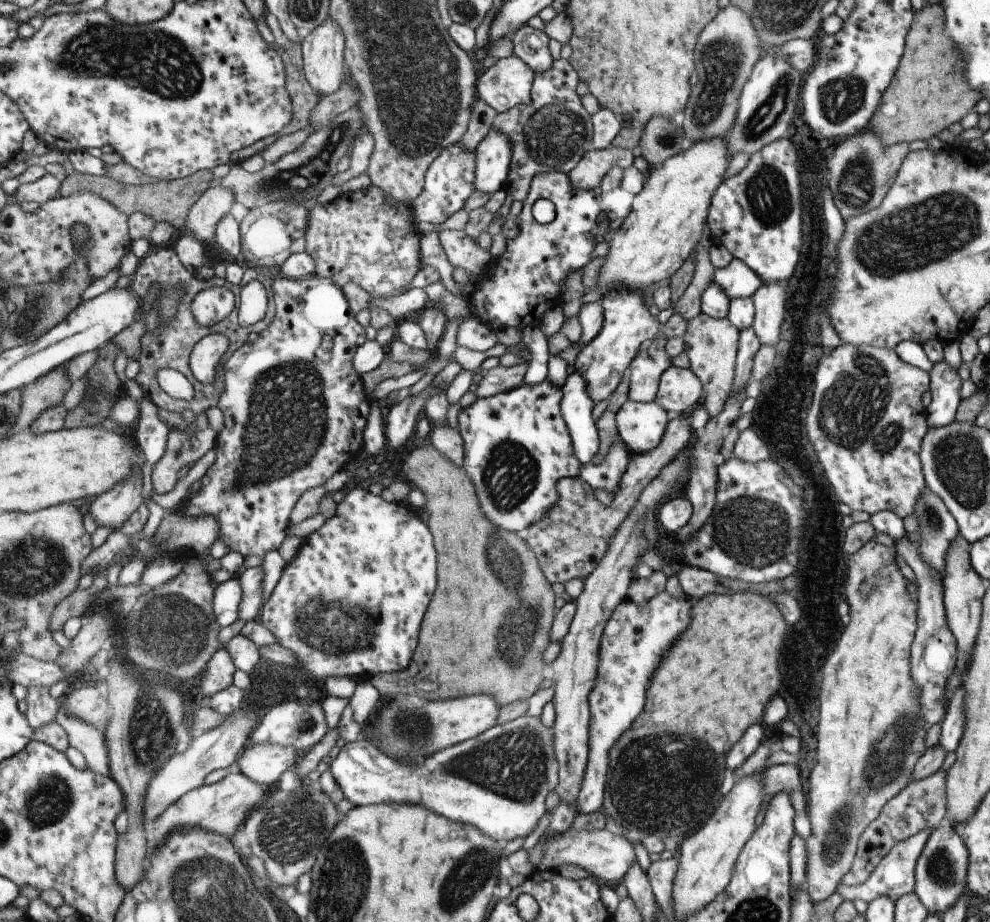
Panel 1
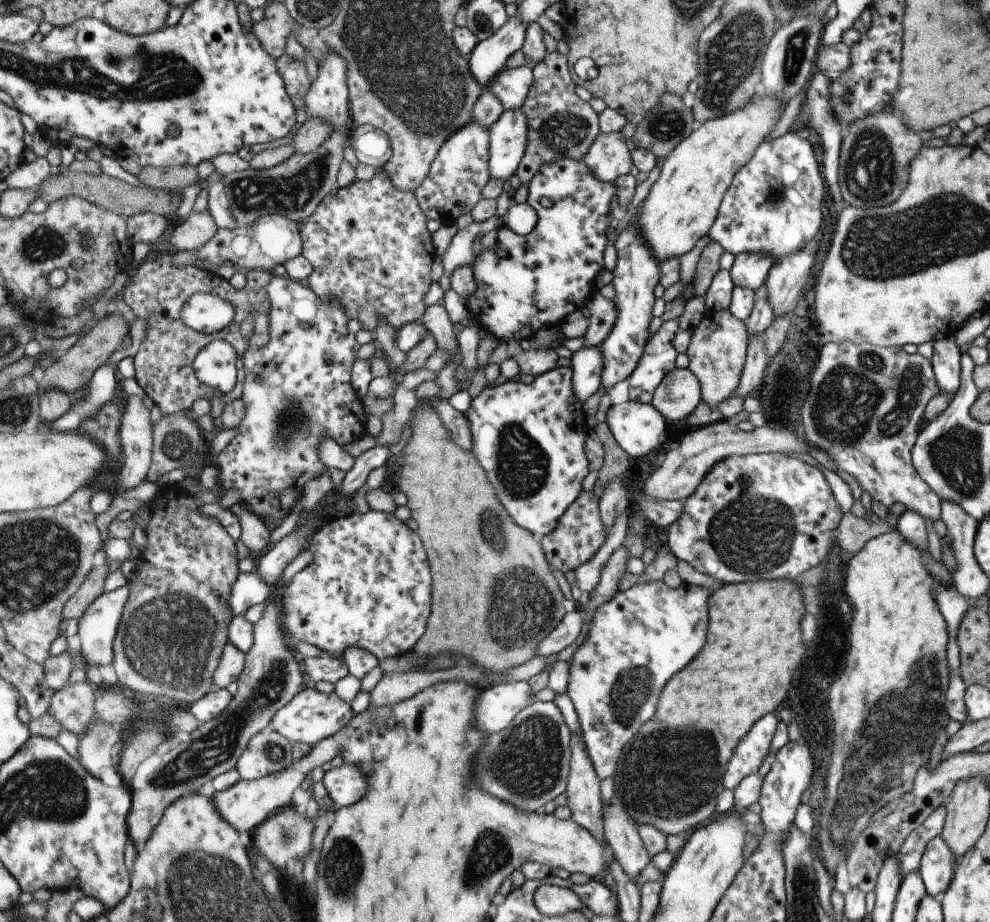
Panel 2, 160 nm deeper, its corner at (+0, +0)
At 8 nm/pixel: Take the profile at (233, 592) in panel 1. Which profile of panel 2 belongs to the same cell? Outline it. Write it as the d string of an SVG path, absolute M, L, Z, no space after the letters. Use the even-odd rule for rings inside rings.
M241 573L236 584L233 584L232 596L229 598L233 616L243 616L249 608L257 604L266 605L271 596L269 584L265 584L259 574Z

